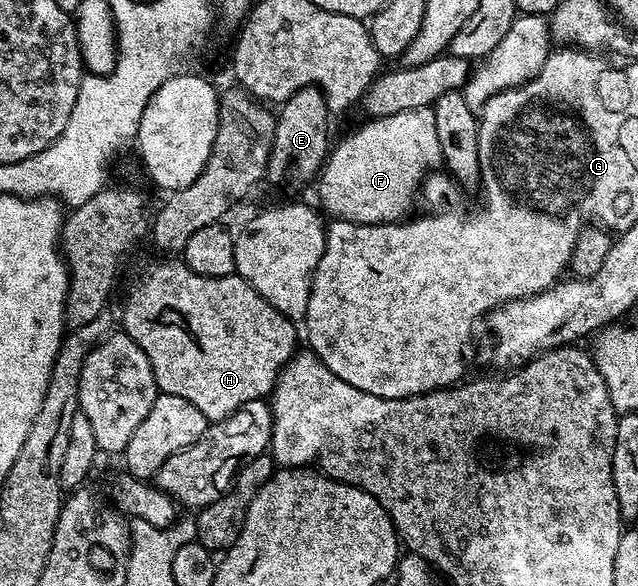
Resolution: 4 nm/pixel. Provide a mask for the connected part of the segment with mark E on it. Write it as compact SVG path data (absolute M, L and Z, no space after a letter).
M309 85L281 102L279 109L282 110L277 110L276 113L275 135L272 139L271 154L268 155L265 180L279 185L282 189L290 189L293 185L306 185L309 181L311 184L321 173L332 148L332 114L326 106L326 97L321 89Z

